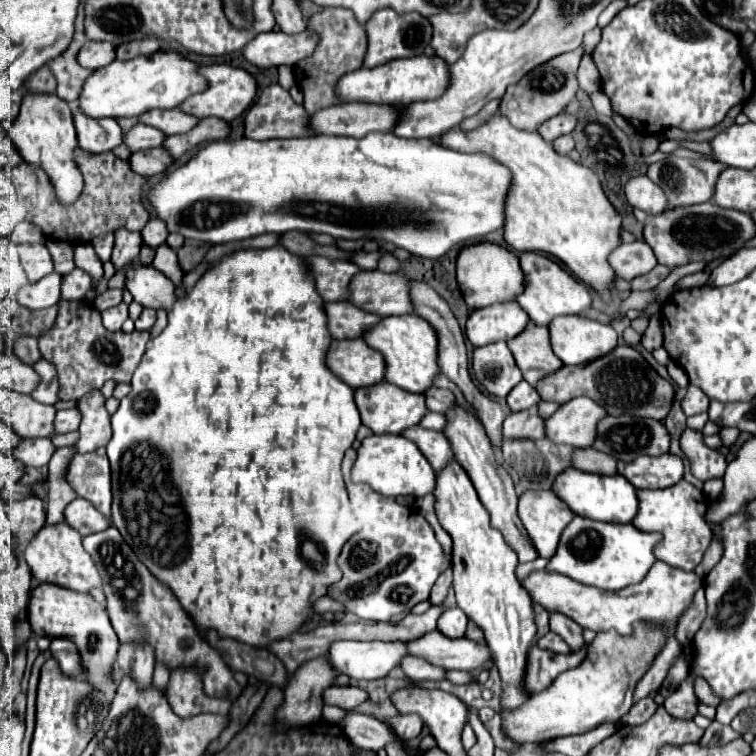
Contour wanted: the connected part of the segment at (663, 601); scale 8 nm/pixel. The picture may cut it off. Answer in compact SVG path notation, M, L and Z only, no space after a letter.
M655 561L653 569L639 581L637 585L629 585L619 591L601 591L597 587L581 585L565 575L551 573L551 571L533 571L527 579L521 581L521 587L529 593L533 603L539 603L549 613L561 613L573 619L583 629L591 629L595 633L615 629L621 635L629 635L633 631L635 621L651 621L667 629L669 635L675 633L675 625L679 615L689 607L693 593L701 587L701 577L693 571L683 571L683 595L679 593L681 585L681 571L667 565L663 561Z

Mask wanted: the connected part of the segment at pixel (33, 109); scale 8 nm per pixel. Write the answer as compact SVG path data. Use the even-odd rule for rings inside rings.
M25 93L21 111L7 129L9 137L17 145L23 161L33 163L49 175L51 183L55 185L57 197L61 203L73 203L81 195L83 177L73 161L73 149L77 147L77 135L73 127L71 109L61 97L55 93Z

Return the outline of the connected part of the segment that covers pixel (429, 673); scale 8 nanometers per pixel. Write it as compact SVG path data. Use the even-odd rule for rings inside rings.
M405 657L405 661L401 663L401 669L405 671L407 679L413 681L413 683L419 683L419 681L443 681L447 679L445 677L445 669L441 667L435 667L419 657Z

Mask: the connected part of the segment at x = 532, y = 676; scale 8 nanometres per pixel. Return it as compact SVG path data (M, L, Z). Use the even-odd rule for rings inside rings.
M537 645L527 653L527 667L525 667L525 691L539 693L541 689L549 687L549 683L563 671L577 667L585 659L585 649L577 653L559 655L553 651L539 649Z

